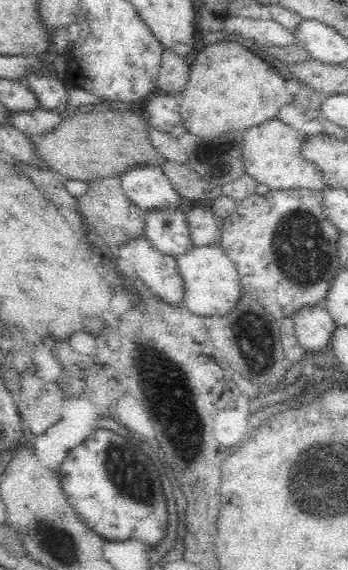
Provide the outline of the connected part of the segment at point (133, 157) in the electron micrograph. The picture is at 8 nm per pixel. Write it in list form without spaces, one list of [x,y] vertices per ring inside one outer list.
[[[96,109],[89,114],[76,112],[73,116],[63,118],[62,122],[53,128],[53,131],[43,135],[31,135],[28,138],[32,143],[32,150],[43,161],[45,169],[51,169],[60,176],[67,176],[64,178],[65,180],[94,182],[105,178],[112,179],[138,165],[160,167],[166,161],[165,157],[157,153],[150,144],[150,125],[148,122],[130,110],[103,111]]]

